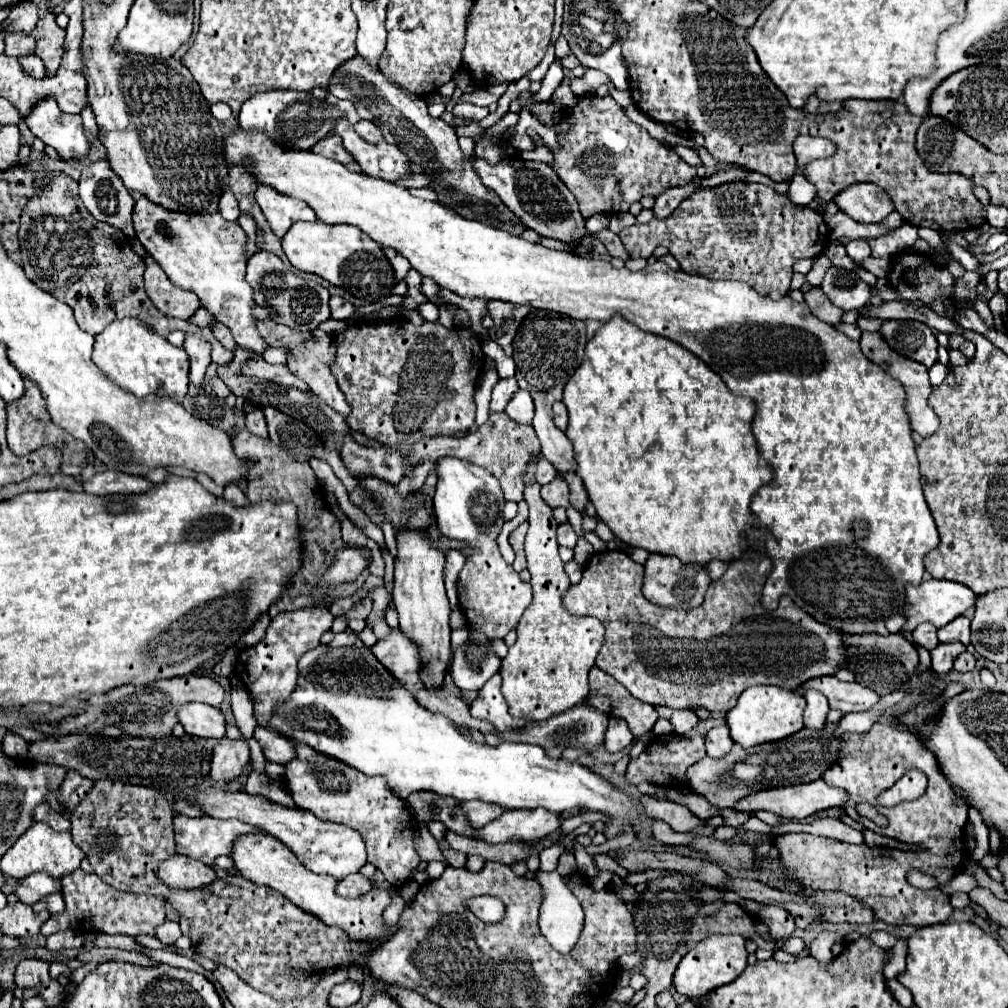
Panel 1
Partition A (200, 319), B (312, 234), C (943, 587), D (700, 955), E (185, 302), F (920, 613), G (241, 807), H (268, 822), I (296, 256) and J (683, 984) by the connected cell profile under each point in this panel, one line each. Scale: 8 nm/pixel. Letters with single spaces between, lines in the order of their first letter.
A
B I
C F
D J
E
G H

